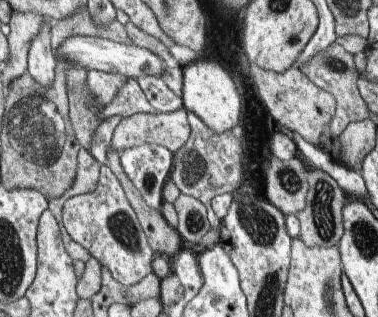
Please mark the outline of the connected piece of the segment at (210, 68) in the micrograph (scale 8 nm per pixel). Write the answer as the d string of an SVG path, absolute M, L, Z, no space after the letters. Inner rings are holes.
M204 56L183 67L183 107L196 114L216 134L231 130L238 124L242 108L240 96L232 77L217 61Z

